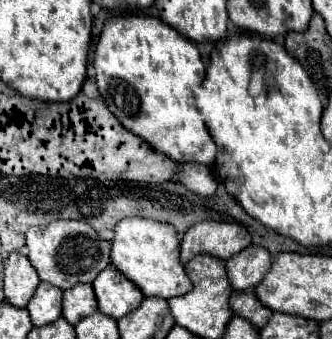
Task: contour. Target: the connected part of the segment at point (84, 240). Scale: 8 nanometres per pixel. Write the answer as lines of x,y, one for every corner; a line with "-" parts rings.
53,221
47,227
31,227
25,233
27,257
41,281
47,281
61,291
77,283
93,283
95,277
109,265
109,243
101,241
95,229
85,221

